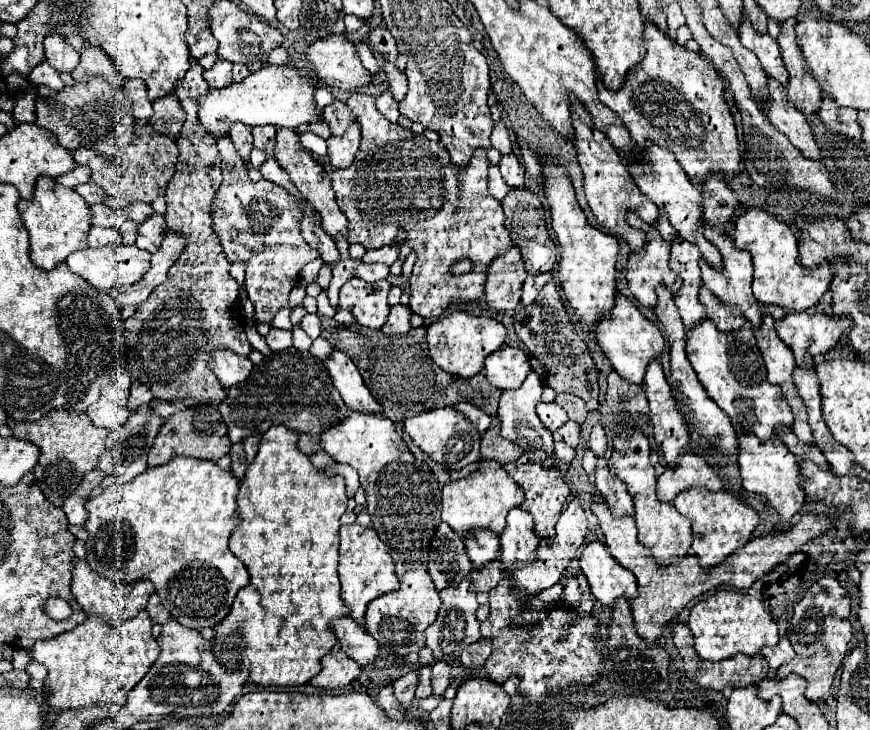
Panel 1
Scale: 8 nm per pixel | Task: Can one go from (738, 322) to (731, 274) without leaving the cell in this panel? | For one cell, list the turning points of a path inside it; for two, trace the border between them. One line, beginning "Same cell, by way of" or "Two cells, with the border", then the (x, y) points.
Two cells, with the border (703, 287), (708, 288), (726, 307), (729, 307), (731, 310), (739, 310), (743, 314), (743, 318), (747, 320), (747, 324)

